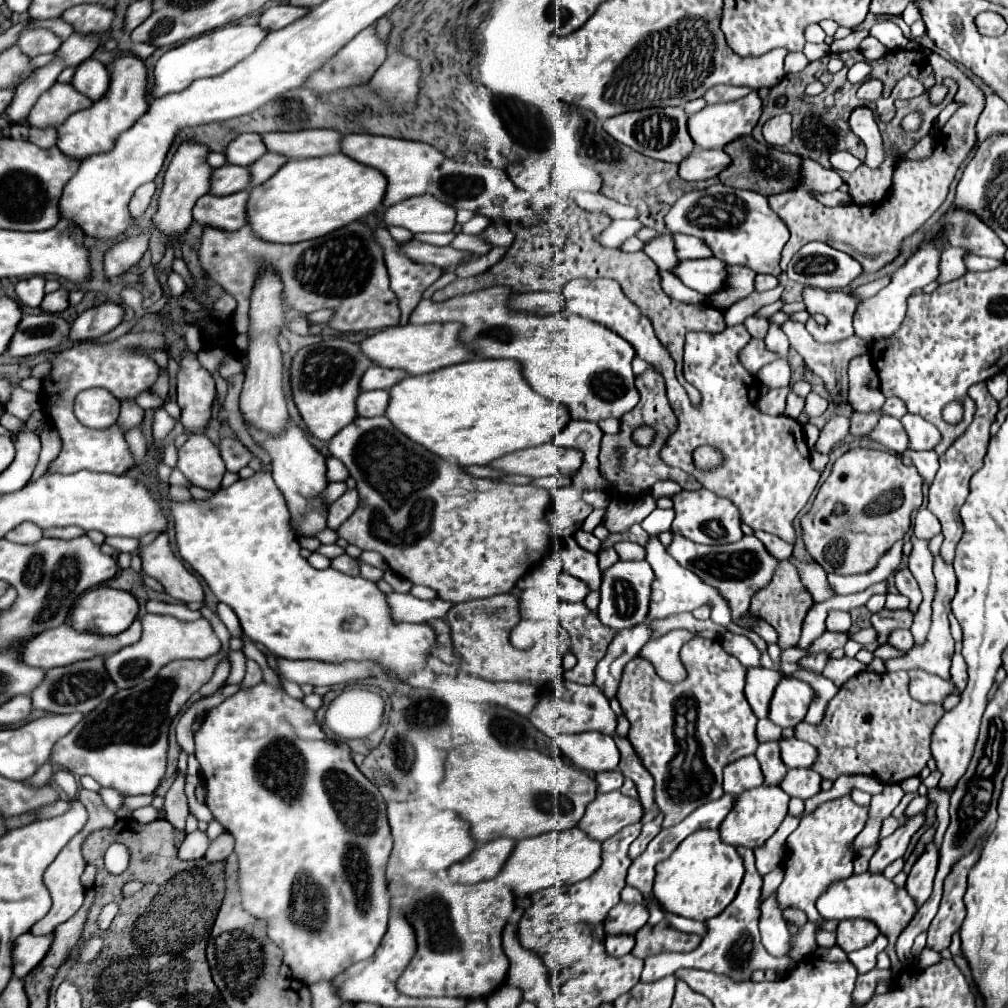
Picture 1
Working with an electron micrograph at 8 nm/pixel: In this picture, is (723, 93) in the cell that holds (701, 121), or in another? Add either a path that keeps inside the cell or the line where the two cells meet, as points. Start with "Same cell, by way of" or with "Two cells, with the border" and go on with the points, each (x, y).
Two cells, with the border (707, 105), (735, 102), (736, 100), (741, 100), (742, 98), (745, 98), (754, 90)

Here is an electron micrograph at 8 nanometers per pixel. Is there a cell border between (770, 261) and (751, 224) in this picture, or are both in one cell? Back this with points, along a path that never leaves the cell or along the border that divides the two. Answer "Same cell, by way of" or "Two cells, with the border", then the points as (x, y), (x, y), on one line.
Same cell, by way of (758, 243)

